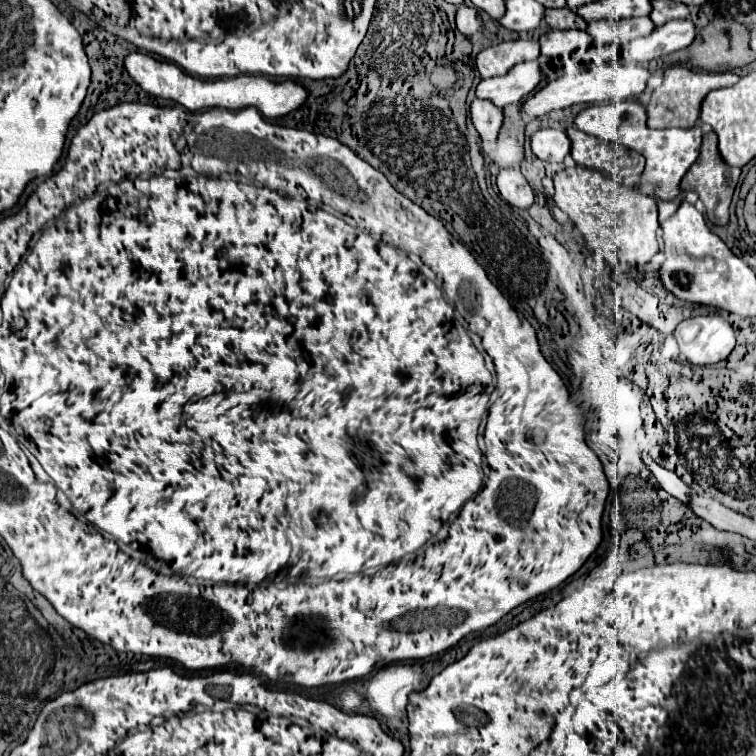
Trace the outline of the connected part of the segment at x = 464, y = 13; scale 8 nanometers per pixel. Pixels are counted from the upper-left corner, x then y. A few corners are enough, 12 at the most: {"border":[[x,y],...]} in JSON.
{"border":[[460,5],[456,27],[472,37],[482,27],[474,7]]}

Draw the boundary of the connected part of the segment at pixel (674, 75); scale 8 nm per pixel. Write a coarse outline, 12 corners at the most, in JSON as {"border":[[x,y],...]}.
{"border":[[664,71],[646,107],[650,129],[690,129],[704,97],[734,73]]}

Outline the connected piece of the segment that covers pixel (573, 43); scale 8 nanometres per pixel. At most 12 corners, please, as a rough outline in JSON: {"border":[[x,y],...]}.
{"border":[[550,29],[540,37],[546,57],[588,47],[586,31]]}

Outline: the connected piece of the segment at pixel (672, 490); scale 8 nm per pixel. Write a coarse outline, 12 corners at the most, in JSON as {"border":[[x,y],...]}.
{"border":[[646,461],[672,497],[692,503],[692,489],[676,473]]}

